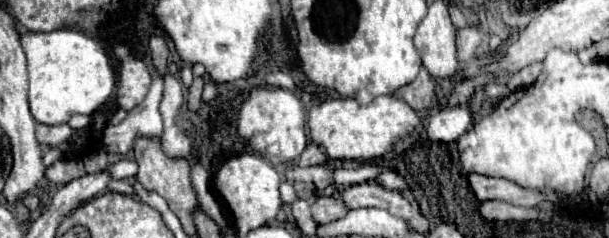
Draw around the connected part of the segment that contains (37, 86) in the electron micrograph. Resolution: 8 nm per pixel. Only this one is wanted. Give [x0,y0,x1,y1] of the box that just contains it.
[21,33,115,123]

